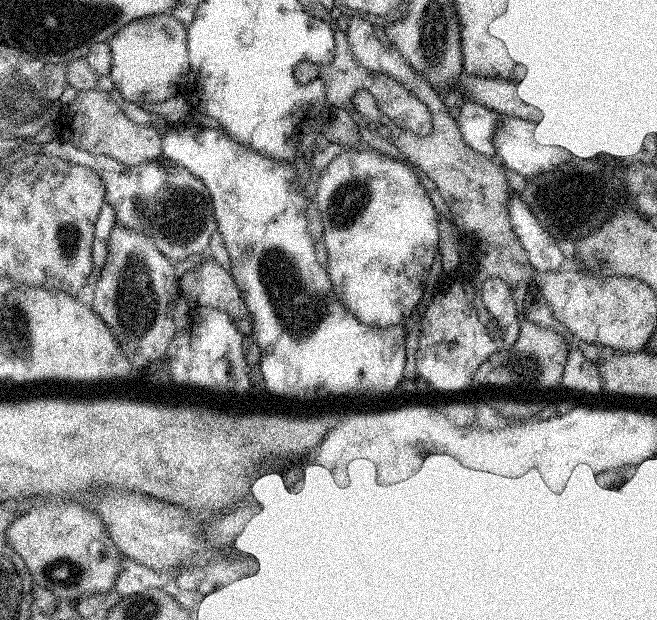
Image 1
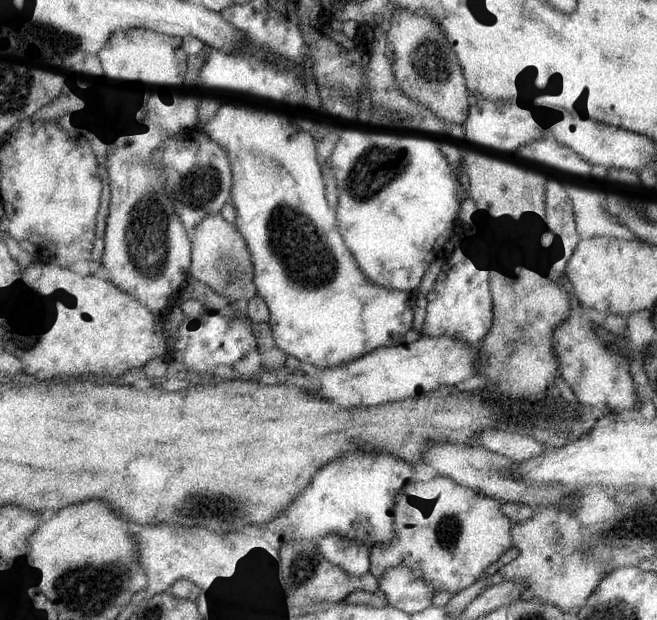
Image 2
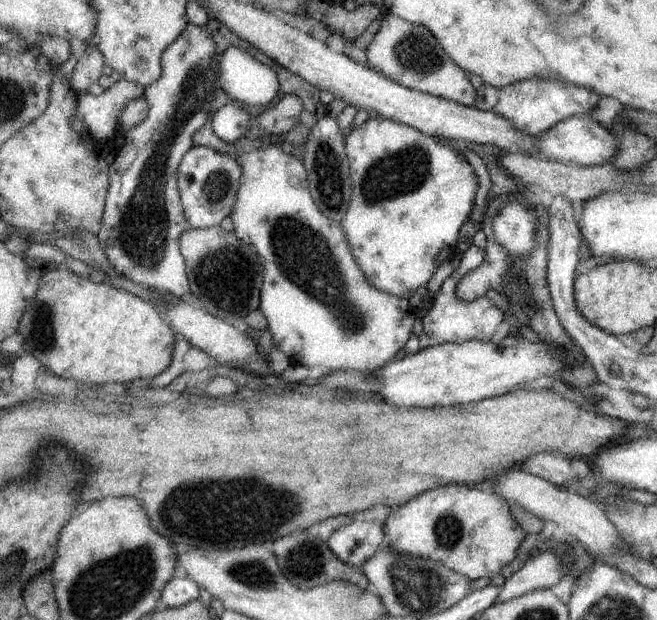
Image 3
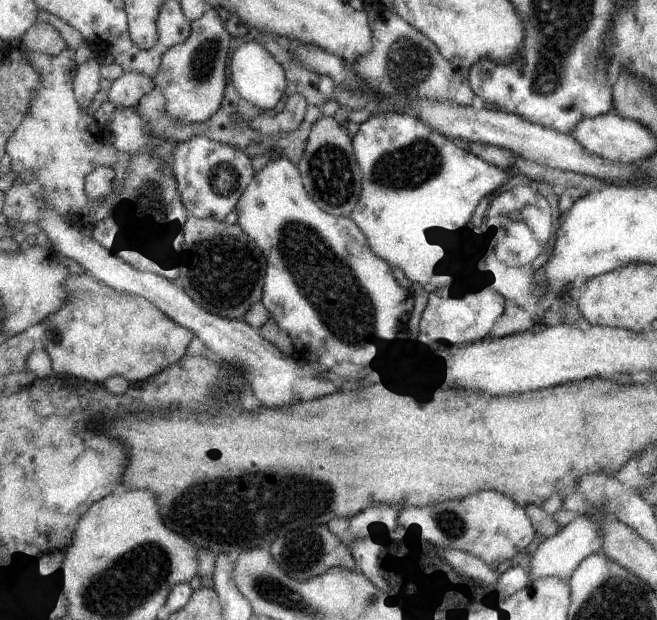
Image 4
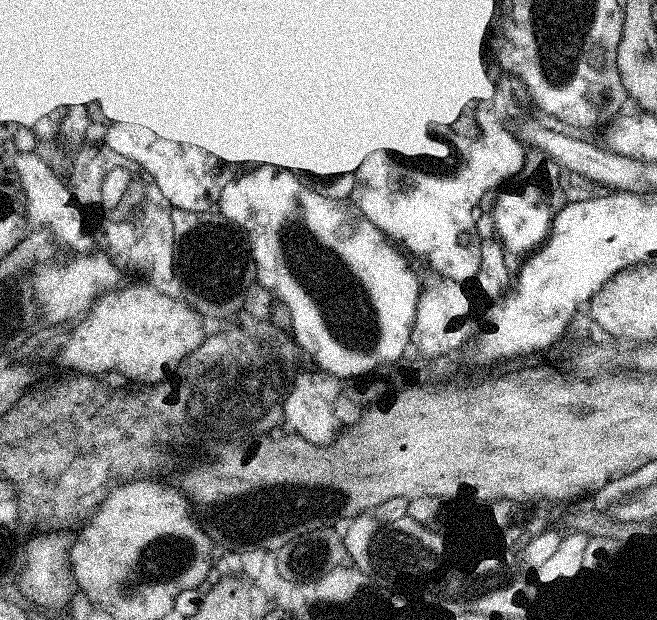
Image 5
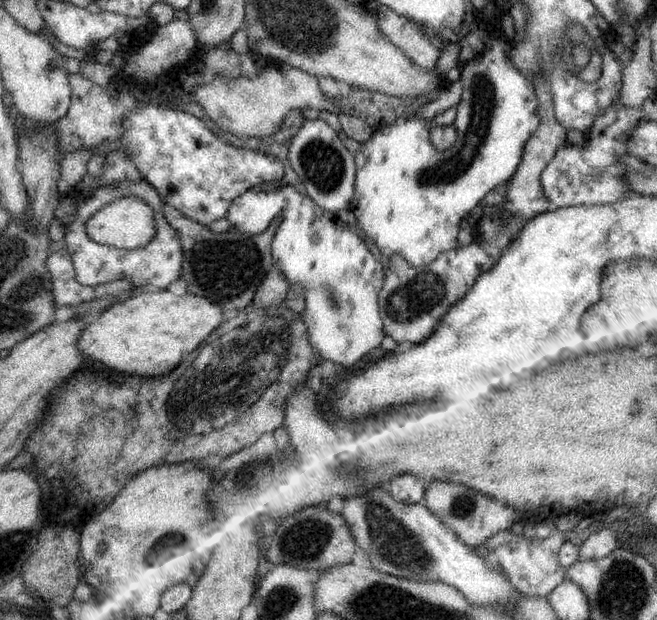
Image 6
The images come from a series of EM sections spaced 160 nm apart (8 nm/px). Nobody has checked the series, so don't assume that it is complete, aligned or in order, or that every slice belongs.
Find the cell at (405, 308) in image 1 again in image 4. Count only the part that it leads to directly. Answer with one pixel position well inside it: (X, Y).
(414, 197)

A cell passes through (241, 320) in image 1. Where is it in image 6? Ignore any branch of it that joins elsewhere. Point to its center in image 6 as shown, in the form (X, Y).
(227, 267)

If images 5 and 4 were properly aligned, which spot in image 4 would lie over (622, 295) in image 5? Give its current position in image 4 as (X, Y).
(614, 293)

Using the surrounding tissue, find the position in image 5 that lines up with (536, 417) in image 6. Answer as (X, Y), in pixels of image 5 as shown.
(520, 420)

